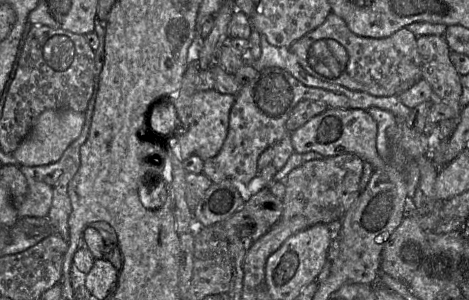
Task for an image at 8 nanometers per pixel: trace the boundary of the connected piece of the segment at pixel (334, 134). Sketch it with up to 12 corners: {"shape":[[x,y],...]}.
{"shape":[[328,108],[291,132],[294,151],[354,153],[375,170],[377,123],[367,110]]}

